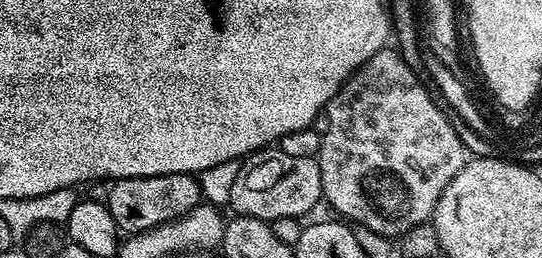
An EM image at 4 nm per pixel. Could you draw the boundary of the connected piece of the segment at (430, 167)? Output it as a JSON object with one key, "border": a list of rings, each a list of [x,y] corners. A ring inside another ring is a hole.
{"border":[[[385,47],[381,51],[377,51],[360,69],[348,77],[347,82],[341,86],[337,91],[337,95],[327,105],[325,110],[327,130],[323,133],[323,142],[319,145],[319,153],[317,152],[326,204],[331,204],[340,213],[336,213],[340,218],[346,219],[351,223],[361,223],[362,228],[373,231],[382,237],[392,239],[398,239],[403,234],[408,233],[413,227],[417,227],[421,223],[420,218],[415,217],[418,213],[434,214],[437,199],[443,194],[445,187],[449,187],[453,175],[457,175],[457,171],[461,171],[465,164],[465,156],[463,157],[465,147],[461,143],[461,139],[457,139],[457,134],[454,133],[453,127],[449,127],[445,115],[439,109],[439,101],[427,94],[426,87],[419,82],[419,76],[420,74],[408,65],[398,48]]]}

